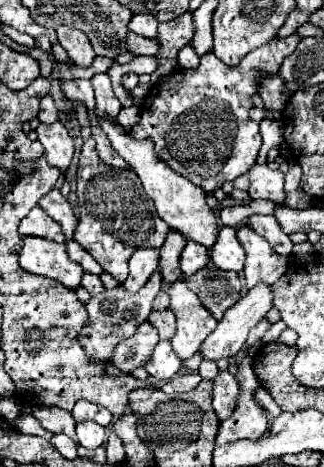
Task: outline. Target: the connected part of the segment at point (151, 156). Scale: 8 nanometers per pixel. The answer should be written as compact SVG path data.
M101 116L99 118L99 126L107 134L111 146L119 152L119 156L139 176L147 196L155 202L159 218L165 220L173 230L179 230L185 238L211 248L215 244L215 236L217 236L217 218L215 218L215 210L211 210L207 206L207 194L199 186L195 186L191 180L183 178L175 170L171 170L167 166L167 162L161 160L155 154L155 144L149 138L145 138L145 140L133 138L129 128L121 126L119 122L115 122L109 116Z

